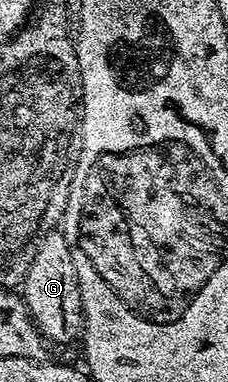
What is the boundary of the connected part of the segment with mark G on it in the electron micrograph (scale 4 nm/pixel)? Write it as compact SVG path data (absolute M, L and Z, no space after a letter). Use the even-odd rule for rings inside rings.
M52 230L35 245L35 257L29 266L29 274L21 285L21 299L27 307L27 315L44 341L67 344L78 337L83 323L83 307L79 297L77 274L69 258L69 246L62 231Z

